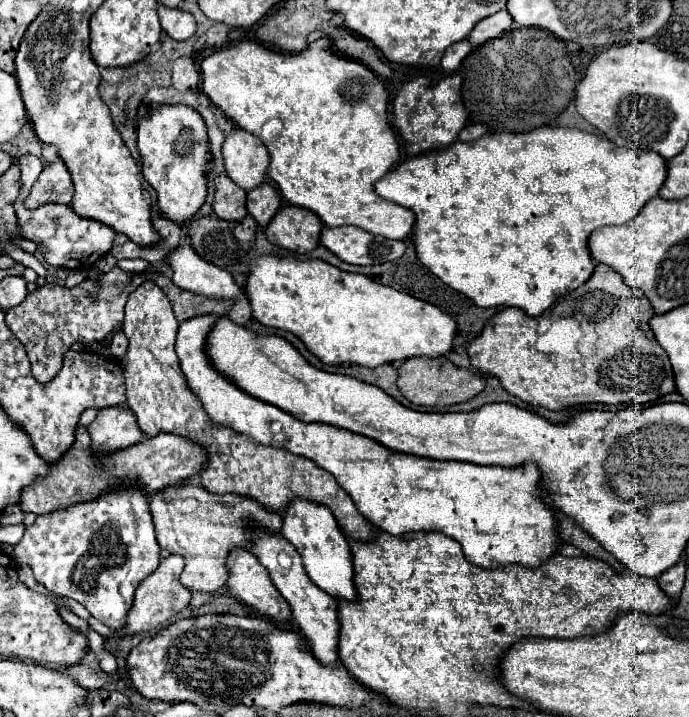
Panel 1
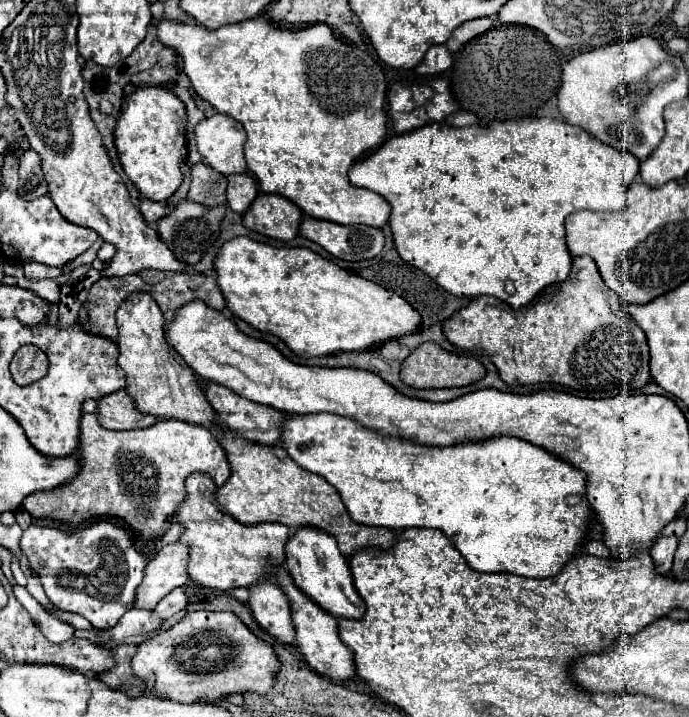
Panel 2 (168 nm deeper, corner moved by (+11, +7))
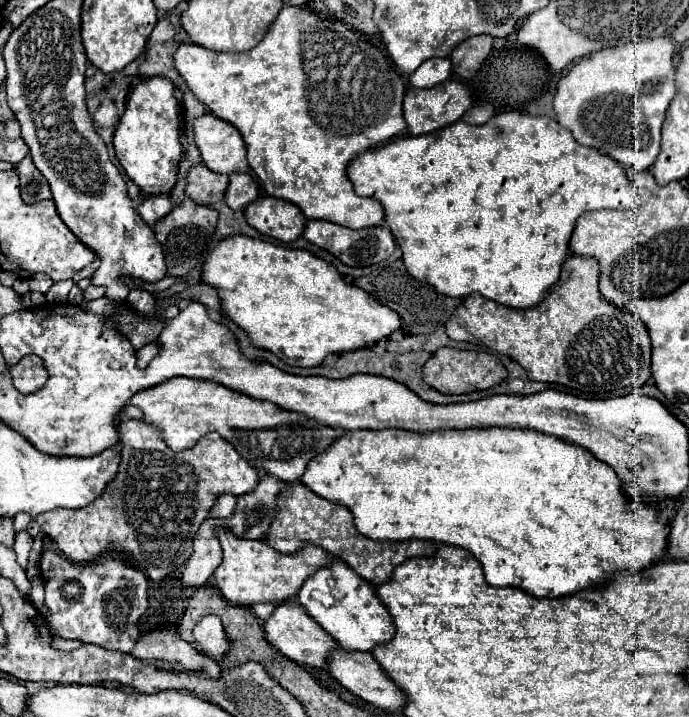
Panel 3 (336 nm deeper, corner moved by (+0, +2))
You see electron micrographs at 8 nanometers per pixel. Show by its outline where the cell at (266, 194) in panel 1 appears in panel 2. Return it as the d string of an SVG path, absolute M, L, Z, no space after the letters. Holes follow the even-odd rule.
M247 173L229 175L227 181L229 181L229 185L227 185L227 205L229 205L229 209L233 209L235 213L245 213L245 209L249 209L249 205L259 195L257 181Z

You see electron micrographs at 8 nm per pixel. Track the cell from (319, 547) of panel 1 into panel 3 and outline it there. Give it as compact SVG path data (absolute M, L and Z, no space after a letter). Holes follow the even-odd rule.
M332 558L330 566L324 566L304 582L298 592L298 602L348 652L372 652L376 646L390 642L396 634L390 612L378 598L376 588L336 558Z

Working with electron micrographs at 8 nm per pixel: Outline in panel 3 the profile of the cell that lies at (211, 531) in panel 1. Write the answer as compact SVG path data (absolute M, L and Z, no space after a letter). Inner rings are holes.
M218 530L218 538L224 550L224 560L214 572L214 582L220 588L222 596L238 606L254 606L258 602L282 604L286 600L292 600L296 598L298 588L306 582L306 578L316 570L328 566L330 562L330 556L324 550L310 544L306 544L300 552L288 556L272 550L272 546L268 546L266 542L240 540L228 530Z

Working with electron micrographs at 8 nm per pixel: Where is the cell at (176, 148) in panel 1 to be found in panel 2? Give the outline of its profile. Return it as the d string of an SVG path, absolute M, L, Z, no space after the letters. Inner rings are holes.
M141 87L127 99L115 127L115 145L127 177L151 201L167 203L183 183L181 165L187 157L187 109L163 87Z

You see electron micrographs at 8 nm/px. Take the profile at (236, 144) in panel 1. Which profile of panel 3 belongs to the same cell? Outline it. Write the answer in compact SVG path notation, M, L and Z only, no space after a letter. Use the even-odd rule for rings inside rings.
M204 114L194 120L192 128L200 156L210 170L220 174L250 170L244 140L234 126L212 114Z

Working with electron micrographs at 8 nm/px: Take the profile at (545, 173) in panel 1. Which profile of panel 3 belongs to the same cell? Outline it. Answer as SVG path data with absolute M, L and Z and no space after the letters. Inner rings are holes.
M502 112L498 115L498 124L486 122L482 126L472 126L466 122L454 122L452 126L446 126L444 130L436 130L436 134L420 134L420 136L408 136L408 138L398 138L388 144L368 148L362 154L358 154L350 164L348 164L348 180L354 186L354 192L358 196L370 196L378 200L384 208L384 220L390 226L396 242L402 248L402 260L406 270L420 282L432 284L440 294L446 296L456 296L464 298L468 294L482 294L490 300L496 300L506 306L516 306L516 308L530 308L536 306L546 290L554 286L556 278L560 276L562 262L568 258L568 242L570 234L574 230L574 224L580 214L588 210L600 210L600 208L614 208L614 210L628 210L636 208L640 204L638 194L634 184L628 180L624 166L614 162L610 156L604 156L602 152L580 146L574 142L572 134L564 130L556 120L548 116L532 116L532 114L522 114L522 112Z

